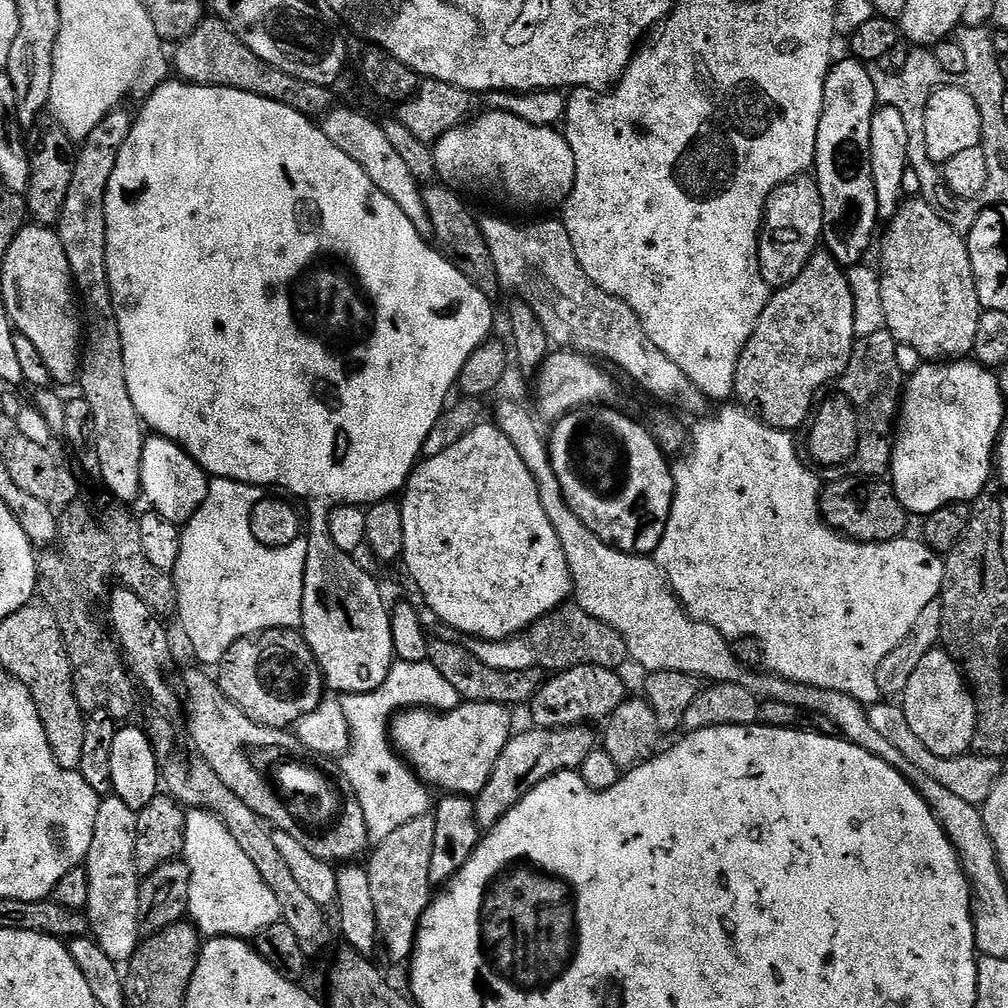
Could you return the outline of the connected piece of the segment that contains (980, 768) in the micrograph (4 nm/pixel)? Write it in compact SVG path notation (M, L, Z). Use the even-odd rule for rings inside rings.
M877 702L867 705L866 711L870 718L870 726L874 726L874 730L878 730L878 734L882 734L882 738L886 738L886 742L890 742L890 746L894 746L894 750L898 750L898 754L905 756L917 770L926 773L930 778L934 778L934 782L946 786L946 790L958 794L958 798L979 805L1002 771L1002 765L998 762L1000 760L995 755L939 756L934 754L926 746L922 746L922 742L918 742L914 730L910 730L910 726L906 722L903 711L897 705L895 708L892 704L884 703Z

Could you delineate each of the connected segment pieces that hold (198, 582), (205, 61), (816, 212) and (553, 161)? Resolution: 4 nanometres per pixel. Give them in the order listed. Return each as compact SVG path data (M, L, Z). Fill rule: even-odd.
M209 479L203 500L195 512L183 521L180 528L180 549L172 580L176 583L174 597L180 620L186 624L194 620L194 630L200 634L194 648L200 652L204 647L223 649L226 642L245 630L261 628L299 629L300 606L303 598L303 574L306 564L307 542L304 538L289 540L279 546L263 544L256 540L248 525L254 503L253 485L239 484L237 480Z
M219 18L201 20L176 46L176 53L172 56L172 64L176 67L175 75L189 84L213 84L219 88L237 88L290 106L295 112L309 118L315 117L315 112L323 113L329 107L329 89L325 85L299 80L262 62L262 58L251 52Z
M801 174L779 184L768 195L762 213L762 227L758 237L758 259L760 273L769 289L785 288L790 281L798 278L809 257L818 250L822 233L825 231L823 202L819 187L811 175ZM820 231L821 236L820 236Z
M484 110L481 116L475 116L443 132L434 141L431 149L434 172L445 185L481 192L492 200L505 200L520 208L536 208L567 197L576 167L563 131L534 126L509 112Z

